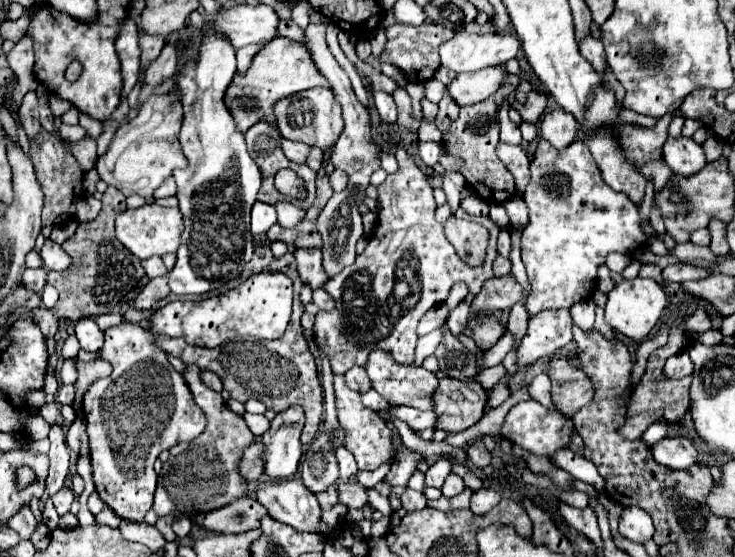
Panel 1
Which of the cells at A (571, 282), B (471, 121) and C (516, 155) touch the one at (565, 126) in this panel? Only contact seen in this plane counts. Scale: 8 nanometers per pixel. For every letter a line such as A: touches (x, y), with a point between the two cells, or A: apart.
A: touches (556, 147)
B: apart
C: apart

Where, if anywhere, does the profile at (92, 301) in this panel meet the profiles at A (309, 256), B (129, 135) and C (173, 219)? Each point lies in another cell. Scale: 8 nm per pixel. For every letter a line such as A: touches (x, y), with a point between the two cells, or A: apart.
A: apart
B: touches (118, 190)
C: touches (134, 254)

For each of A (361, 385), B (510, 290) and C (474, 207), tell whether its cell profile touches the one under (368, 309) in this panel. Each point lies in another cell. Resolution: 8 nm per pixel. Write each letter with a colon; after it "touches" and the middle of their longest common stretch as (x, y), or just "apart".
A: touches (352, 367)
B: touches (483, 284)
C: touches (473, 215)

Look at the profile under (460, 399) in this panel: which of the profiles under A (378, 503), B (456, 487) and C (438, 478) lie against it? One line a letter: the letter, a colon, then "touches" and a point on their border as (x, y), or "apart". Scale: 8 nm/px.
A: apart
B: apart
C: apart

